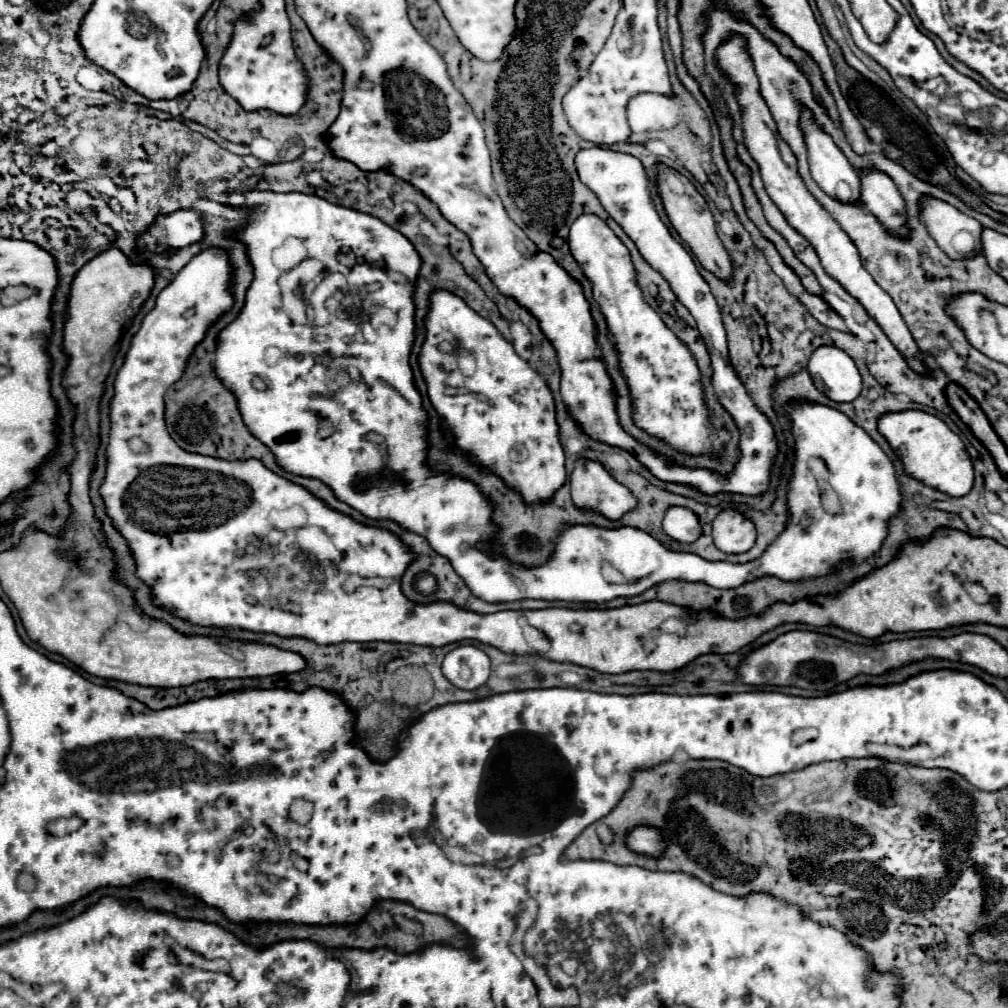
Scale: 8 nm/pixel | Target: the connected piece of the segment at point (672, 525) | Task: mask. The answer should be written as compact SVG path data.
M670 507L664 515L664 531L668 537L672 537L674 541L680 541L680 527L696 527L696 535L700 535L700 521L698 517L688 511L688 509L680 509L680 507Z

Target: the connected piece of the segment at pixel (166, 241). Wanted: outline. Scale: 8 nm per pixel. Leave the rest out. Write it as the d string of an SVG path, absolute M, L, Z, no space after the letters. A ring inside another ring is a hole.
M178 209L168 215L158 215L152 229L138 237L140 253L178 251L204 241L204 215L198 209Z

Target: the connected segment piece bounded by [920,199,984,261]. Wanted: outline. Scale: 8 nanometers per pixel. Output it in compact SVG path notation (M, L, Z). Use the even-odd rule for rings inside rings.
M920 199L920 209L922 209L922 219L924 225L928 227L928 233L934 237L938 247L950 257L950 259L968 259L974 253L982 251L982 225L958 211L956 207L940 201L940 199ZM960 231L970 233L974 241L968 241L962 251L956 249L954 241Z

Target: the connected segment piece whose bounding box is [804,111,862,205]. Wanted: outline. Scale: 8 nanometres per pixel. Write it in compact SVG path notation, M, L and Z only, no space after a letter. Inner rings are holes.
M804 111L804 135L808 135L808 139L806 139L806 145L808 145L808 161L810 161L812 177L818 183L818 187L826 195L830 195L832 199L838 199L842 203L858 205L862 201L860 199L862 189L860 189L858 171L848 163L848 159L836 147L836 143L832 143L830 135L824 135L824 131L820 131L820 127L816 127L816 123L808 123L808 111Z

